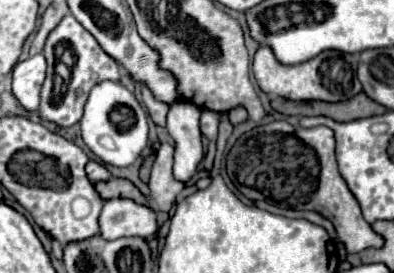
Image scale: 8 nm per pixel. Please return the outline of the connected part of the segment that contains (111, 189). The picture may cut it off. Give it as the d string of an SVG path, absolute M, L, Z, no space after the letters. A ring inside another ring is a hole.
M111 178L107 182L95 182L95 190L99 192L99 196L103 200L129 198L129 200L133 200L137 204L143 204L143 206L149 204L149 200L129 180L123 180L123 178Z

